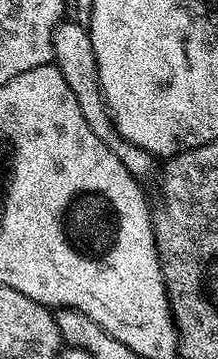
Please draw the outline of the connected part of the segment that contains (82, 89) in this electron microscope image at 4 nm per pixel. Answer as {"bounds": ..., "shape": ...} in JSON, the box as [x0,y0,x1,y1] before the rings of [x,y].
{"bounds":[52,19,155,179],"shape":[[[74,19],[63,20],[52,34],[53,60],[63,75],[63,79],[70,86],[71,92],[78,98],[79,108],[86,123],[116,157],[126,167],[127,171],[139,179],[146,179],[154,169],[155,156],[138,146],[127,142],[118,133],[112,121],[112,115],[108,111],[104,93],[101,90],[100,77],[98,75],[98,63],[94,54],[93,42],[90,41],[87,26],[80,24]]]}

